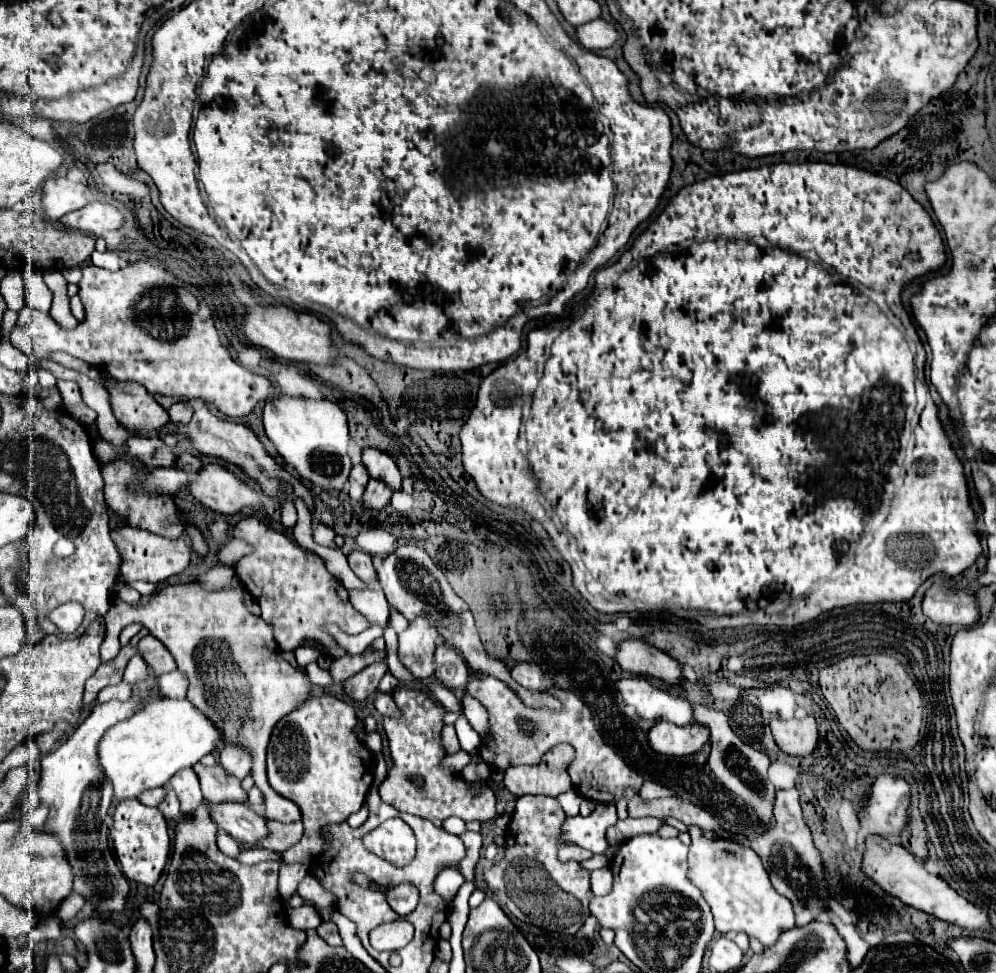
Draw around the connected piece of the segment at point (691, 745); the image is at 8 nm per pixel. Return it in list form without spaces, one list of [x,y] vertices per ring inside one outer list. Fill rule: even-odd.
[[[657,722],[649,732],[647,740],[651,750],[669,756],[689,756],[709,740],[709,730],[697,722],[687,726],[675,726],[671,722]]]

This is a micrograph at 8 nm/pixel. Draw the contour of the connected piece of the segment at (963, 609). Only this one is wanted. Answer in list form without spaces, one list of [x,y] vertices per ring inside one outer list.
[[[933,584],[921,602],[923,614],[935,624],[957,624],[957,626],[973,626],[979,620],[979,610],[975,598],[963,590],[953,592],[949,588]]]

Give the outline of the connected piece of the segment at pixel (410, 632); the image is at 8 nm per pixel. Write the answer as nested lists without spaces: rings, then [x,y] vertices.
[[[423,618],[411,622],[409,628],[399,634],[399,660],[419,680],[433,678],[435,640],[437,640],[435,626],[429,626],[429,622]]]

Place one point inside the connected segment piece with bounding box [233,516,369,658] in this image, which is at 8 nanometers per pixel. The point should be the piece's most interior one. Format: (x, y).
(296, 592)

